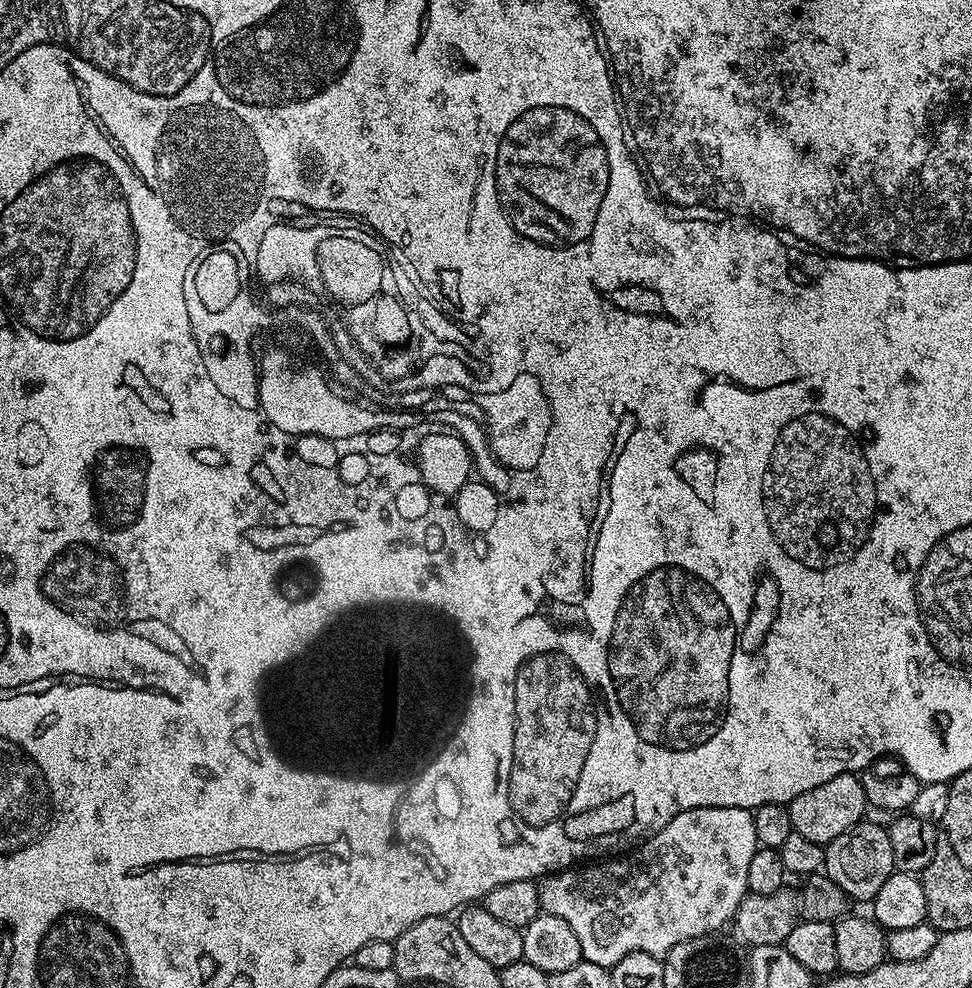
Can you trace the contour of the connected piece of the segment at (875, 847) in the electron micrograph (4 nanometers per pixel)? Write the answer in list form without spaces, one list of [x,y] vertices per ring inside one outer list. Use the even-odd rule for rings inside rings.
[[[861,822],[850,826],[846,834],[838,834],[829,844],[823,845],[823,875],[829,876],[853,901],[870,902],[882,890],[882,882],[896,871],[894,850],[890,850],[890,834],[883,824]]]

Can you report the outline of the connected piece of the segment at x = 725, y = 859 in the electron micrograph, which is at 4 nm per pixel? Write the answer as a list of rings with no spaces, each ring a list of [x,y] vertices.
[[[691,808],[670,818],[662,830],[651,833],[639,847],[619,858],[604,858],[552,873],[539,885],[540,907],[554,918],[562,918],[578,934],[587,963],[610,970],[626,954],[645,952],[662,958],[678,942],[711,936],[719,933],[723,924],[731,925],[738,906],[749,893],[746,870],[750,870],[757,847],[749,809]]]

